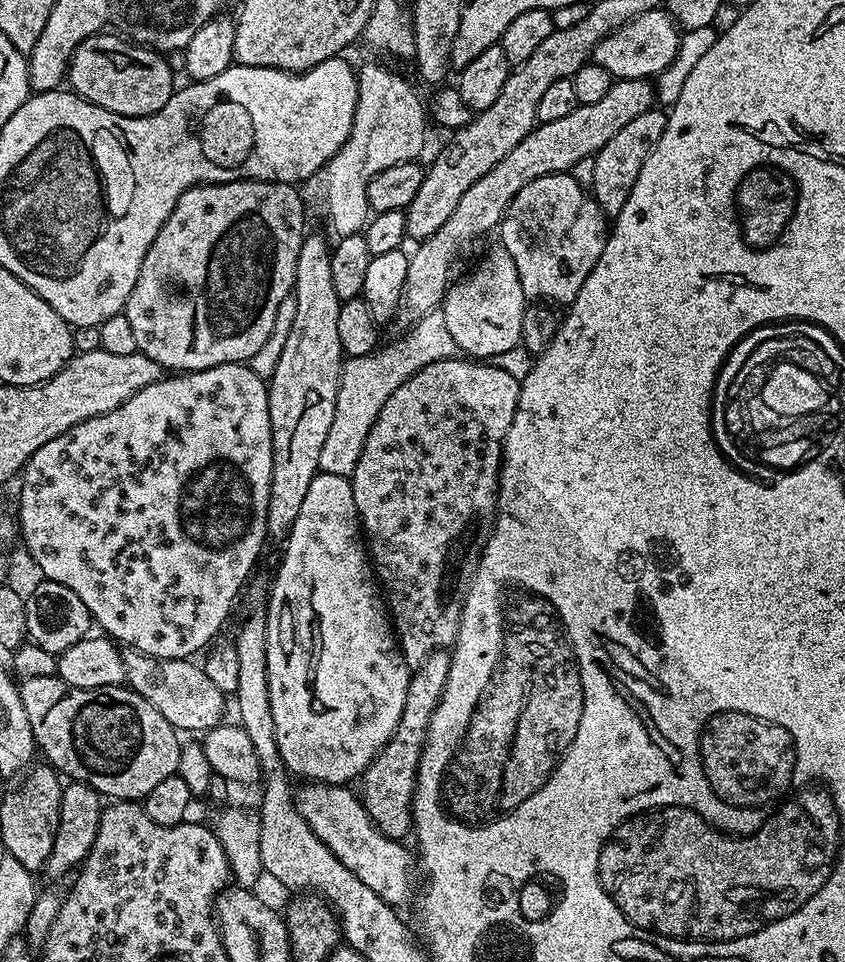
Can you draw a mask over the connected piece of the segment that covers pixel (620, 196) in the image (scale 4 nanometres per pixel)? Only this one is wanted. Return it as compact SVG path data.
M653 106L646 110L646 114L638 114L602 146L592 157L594 162L594 178L590 185L590 194L598 202L605 216L614 218L626 206L626 198L630 198L630 190L634 190L634 182L638 182L638 170L642 170L642 162L658 146L658 138L662 138L662 130L666 130L668 113L663 107Z

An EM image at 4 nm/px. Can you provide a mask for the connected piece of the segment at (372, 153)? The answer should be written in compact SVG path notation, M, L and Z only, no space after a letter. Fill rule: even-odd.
M360 68L358 82L358 106L354 110L354 122L350 130L350 138L342 146L338 154L328 163L328 224L336 231L337 237L354 236L361 231L362 219L367 217L370 209L366 198L366 186L374 174L382 174L382 170L390 170L390 166L407 164L417 159L420 152L420 119L426 116L426 104L420 101L418 93L412 89L408 80L403 80L396 72L388 68Z

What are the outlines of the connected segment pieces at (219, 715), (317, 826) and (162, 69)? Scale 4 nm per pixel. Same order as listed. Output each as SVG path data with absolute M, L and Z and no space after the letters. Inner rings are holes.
M128 650L123 653L124 678L127 687L133 688L166 722L170 722L181 733L197 732L216 727L225 719L224 700L226 693L218 690L210 678L206 678L203 667L191 659L154 658L145 652ZM196 663L196 664L192 664Z
M308 782L303 785L301 792L295 793L296 808L306 818L310 830L322 838L326 846L378 898L393 906L400 903L408 896L412 888L412 864L414 868L414 856L407 852L405 846L399 840L391 840L390 837L376 827L370 814L364 809L364 803L351 787L338 784L317 784Z
M97 34L86 38L74 50L66 73L66 80L71 91L81 96L83 100L89 100L94 106L102 106L114 114L123 116L149 116L162 110L162 106L166 106L166 102L174 91L174 83L172 84L174 73L167 59L161 53L153 52L151 48L143 48L141 44L132 43L123 35L104 35Z

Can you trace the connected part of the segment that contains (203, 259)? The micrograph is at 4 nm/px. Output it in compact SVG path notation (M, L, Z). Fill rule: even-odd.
M231 180L225 184L198 184L195 188L187 188L178 198L170 218L166 218L162 230L158 230L158 238L154 238L150 250L146 250L142 270L138 270L138 282L134 282L134 290L130 290L128 304L122 313L126 318L130 318L130 327L134 330L134 338L138 342L136 350L146 358L158 362L161 369L175 370L180 374L206 370L219 364L248 362L259 352L274 329L278 306L284 298L293 295L296 287L298 250L302 250L306 235L304 200L296 192L299 191L293 185L271 184L268 180Z

